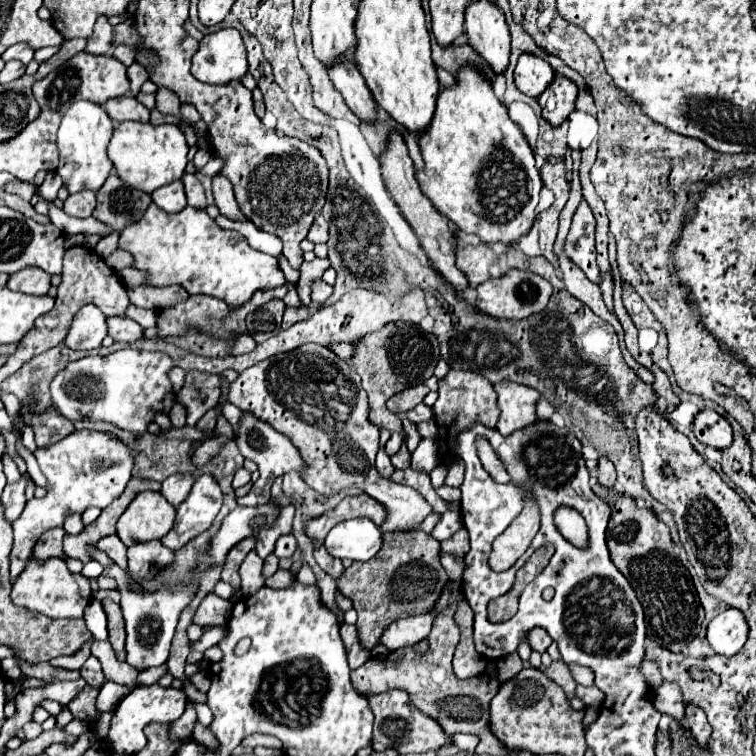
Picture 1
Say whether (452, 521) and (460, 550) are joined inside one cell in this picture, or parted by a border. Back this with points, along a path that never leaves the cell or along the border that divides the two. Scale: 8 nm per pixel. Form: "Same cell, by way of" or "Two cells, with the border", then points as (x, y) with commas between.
Two cells, with the border (441, 542), (446, 541), (446, 539), (450, 539), (450, 537), (452, 537), (454, 533), (457, 533), (460, 529), (462, 529), (462, 527), (465, 526)

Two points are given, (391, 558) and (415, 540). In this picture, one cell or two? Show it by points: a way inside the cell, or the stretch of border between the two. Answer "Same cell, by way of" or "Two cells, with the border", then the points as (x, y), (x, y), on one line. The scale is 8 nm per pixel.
Same cell, by way of (402, 550)

